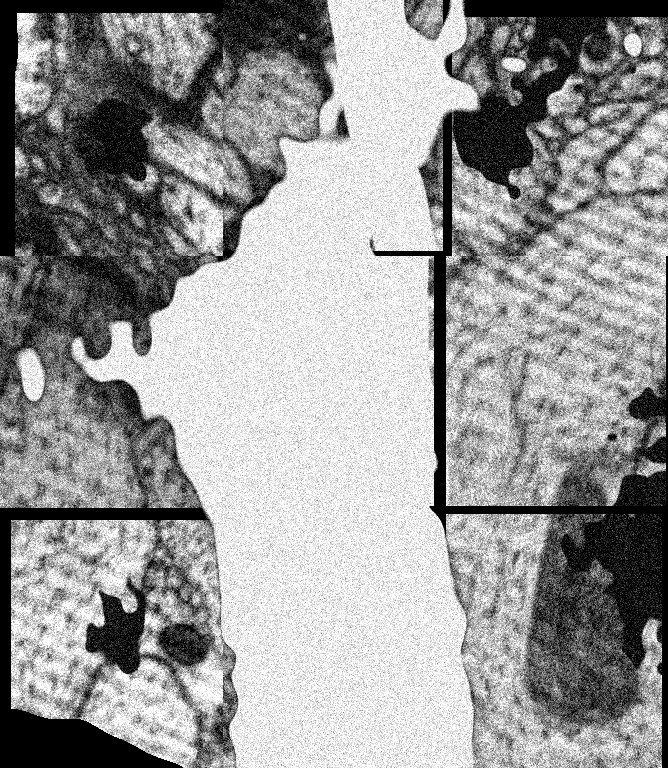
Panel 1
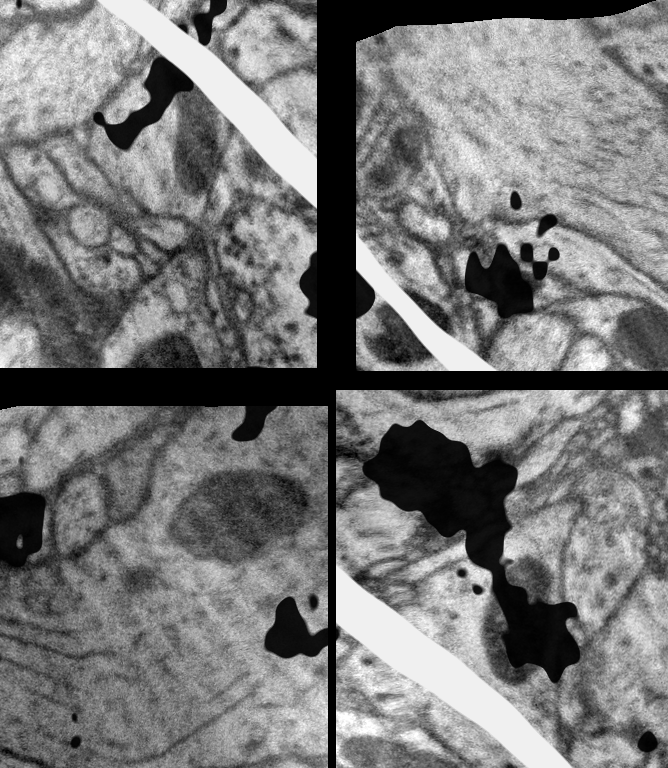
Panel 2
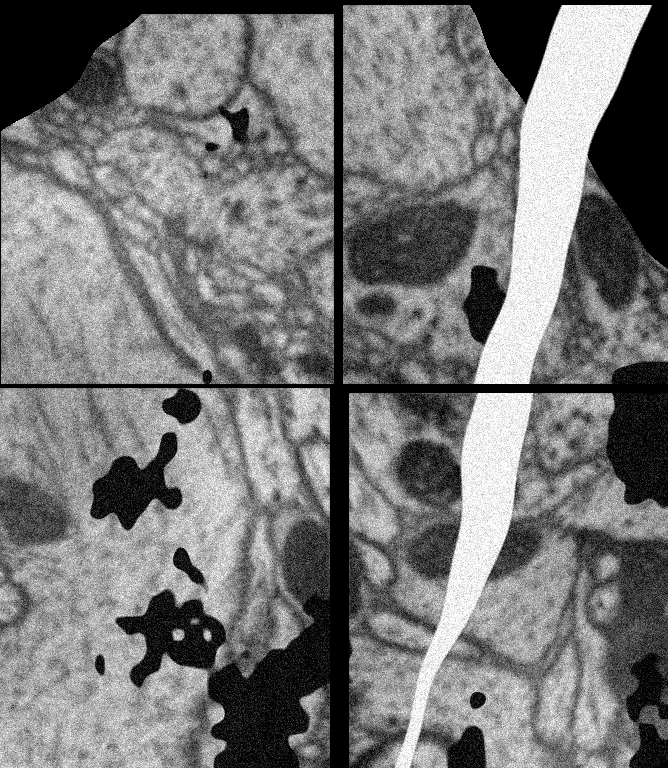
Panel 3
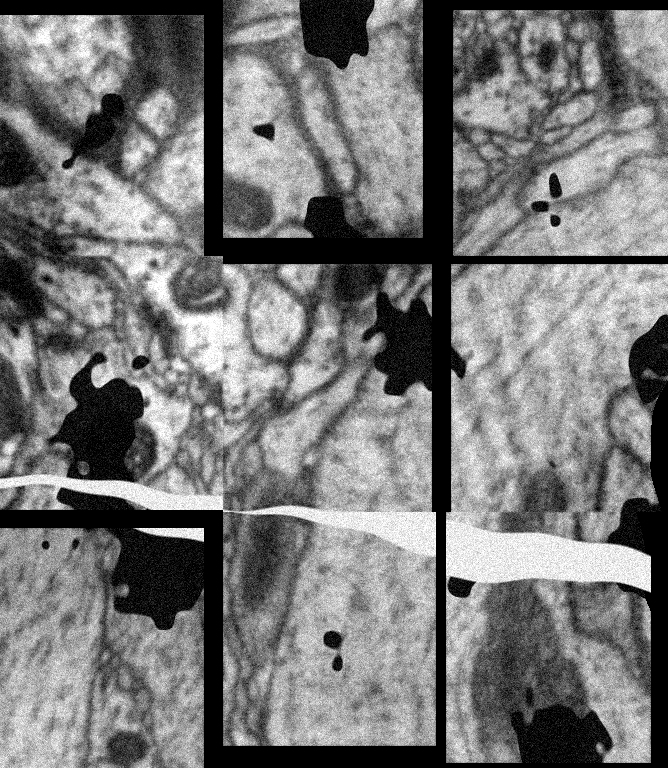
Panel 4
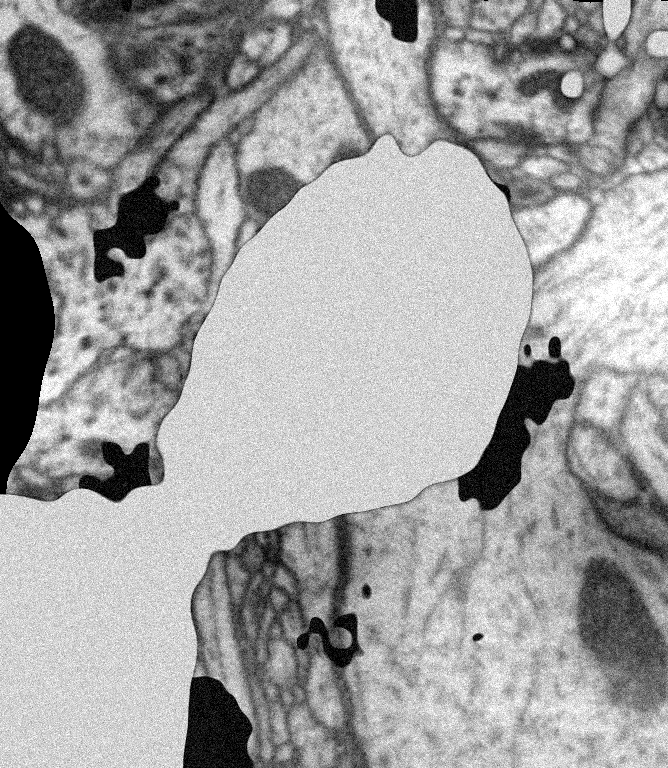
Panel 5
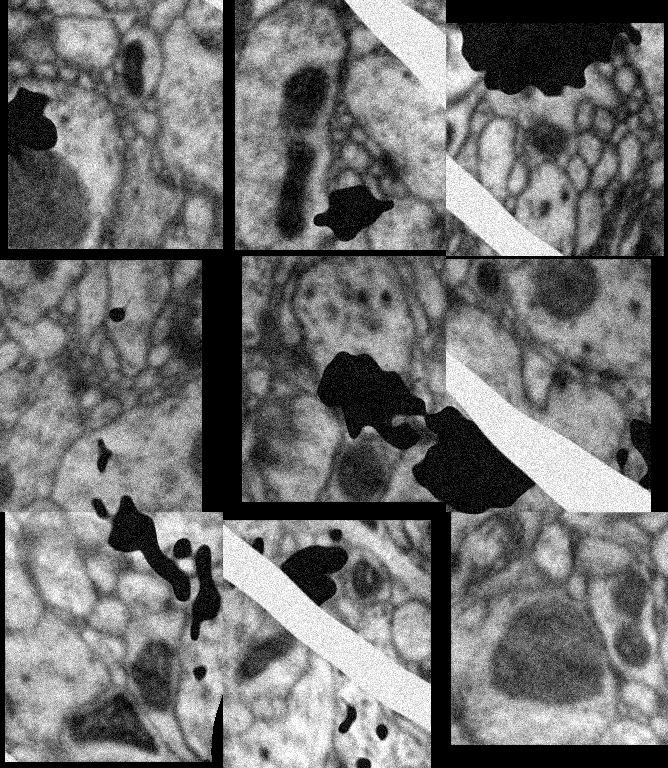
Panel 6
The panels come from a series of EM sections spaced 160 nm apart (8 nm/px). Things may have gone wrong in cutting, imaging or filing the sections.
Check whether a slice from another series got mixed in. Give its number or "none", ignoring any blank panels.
6

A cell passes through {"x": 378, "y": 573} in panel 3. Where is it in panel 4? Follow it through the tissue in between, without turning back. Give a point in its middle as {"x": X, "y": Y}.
{"x": 301, "y": 273}

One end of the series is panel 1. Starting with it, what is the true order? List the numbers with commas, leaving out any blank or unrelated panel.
1, 4, 3, 2, 5

